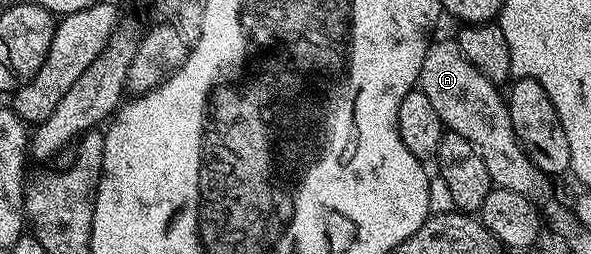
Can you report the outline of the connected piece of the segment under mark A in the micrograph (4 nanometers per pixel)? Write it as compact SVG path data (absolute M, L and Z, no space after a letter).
M432 42L421 65L418 86L425 97L429 97L433 109L437 109L441 121L450 130L465 137L477 149L477 153L481 153L481 161L485 161L485 169L489 169L494 186L521 193L532 201L538 200L538 195L549 183L548 176L538 171L533 161L529 161L525 149L517 141L500 88L463 56L458 42Z

